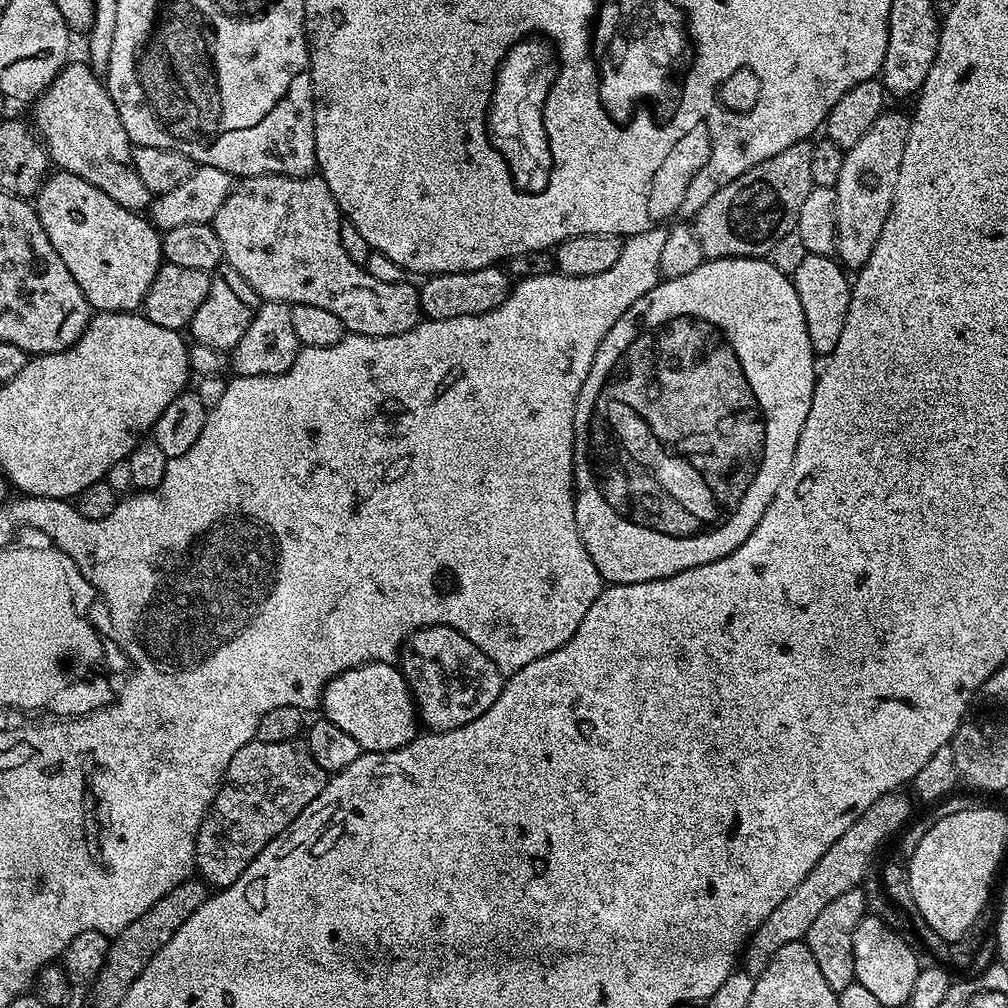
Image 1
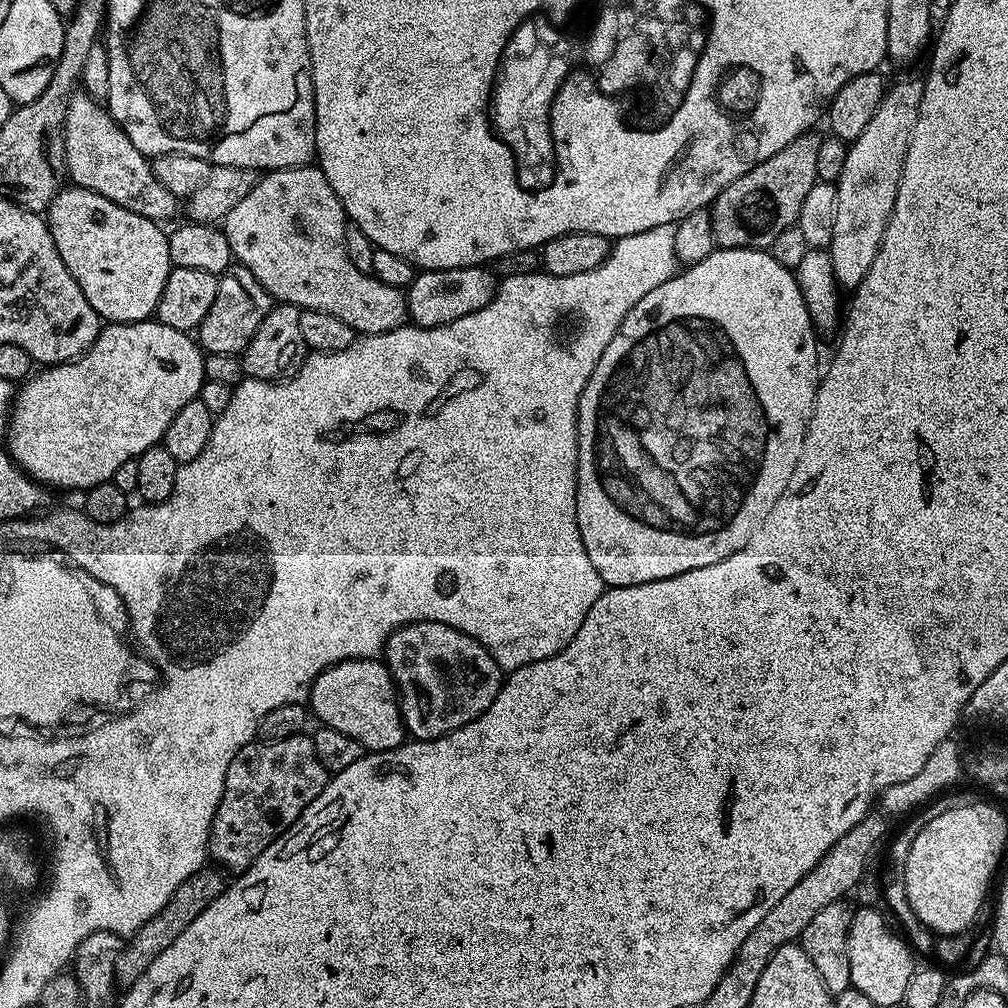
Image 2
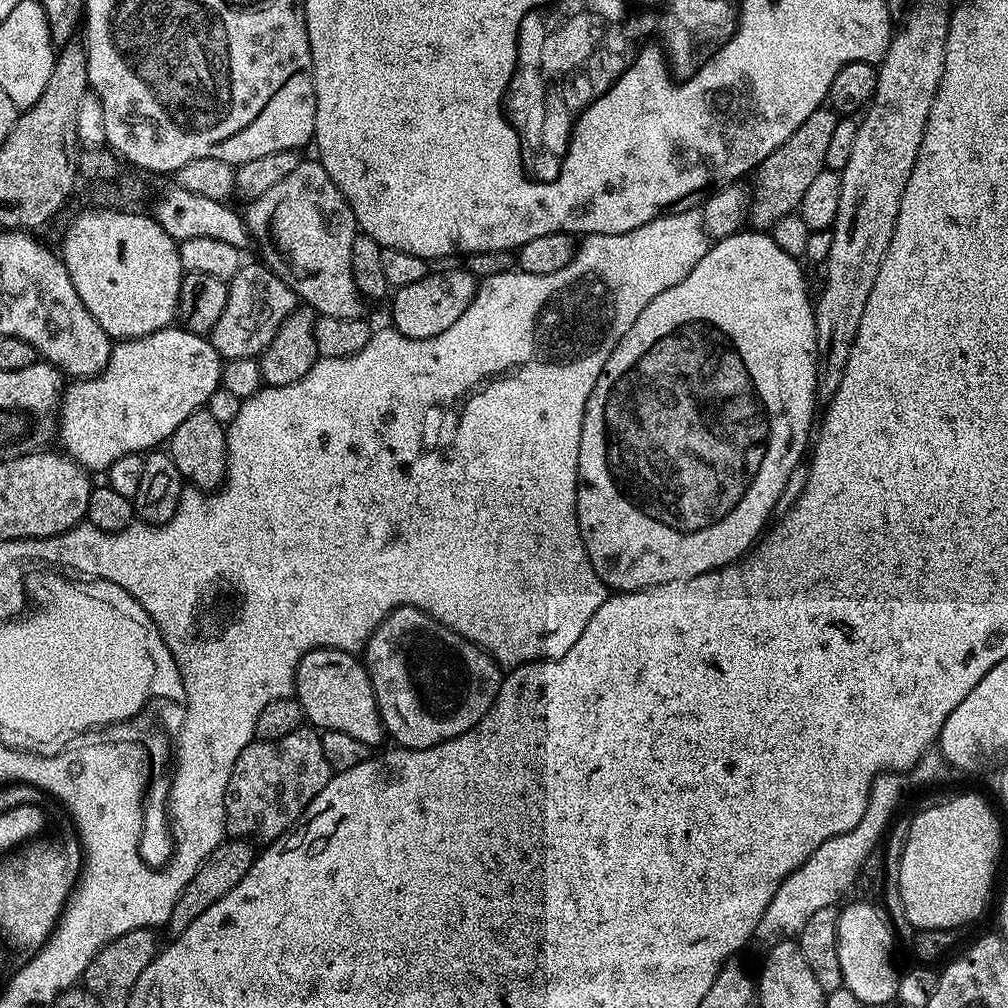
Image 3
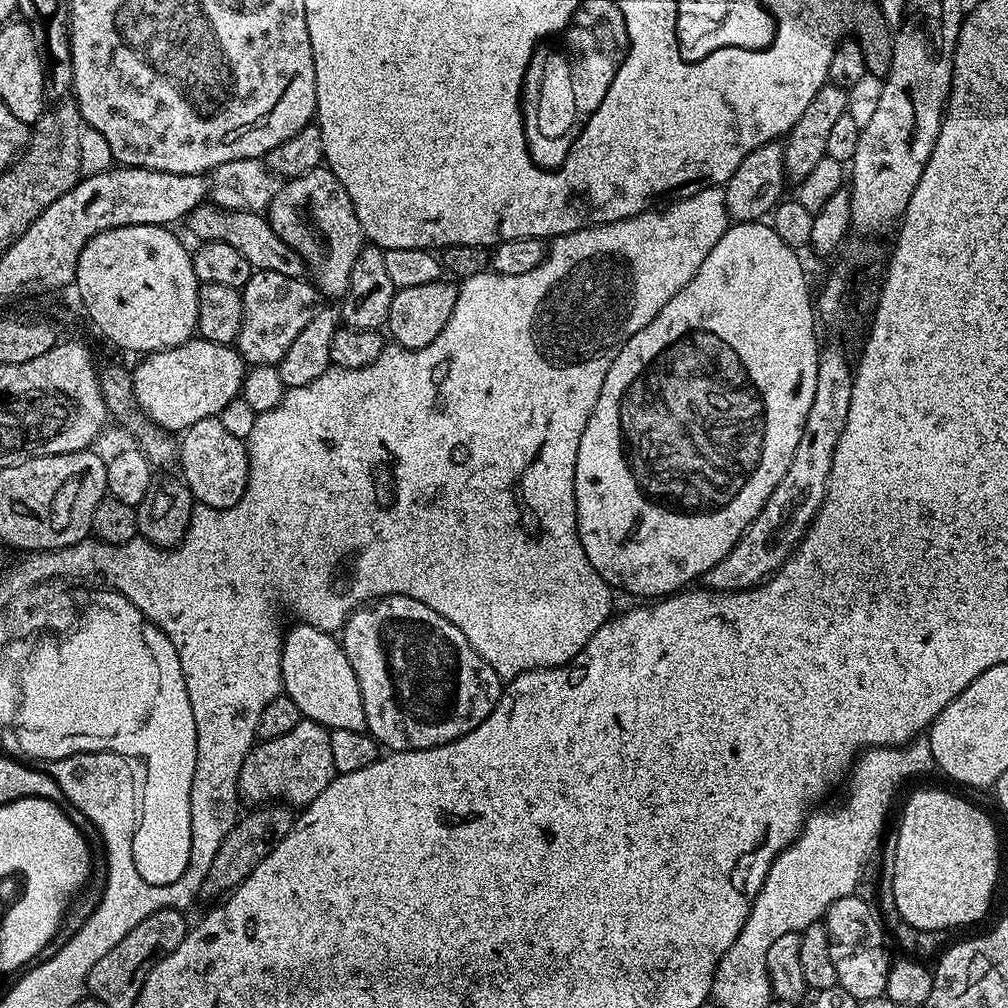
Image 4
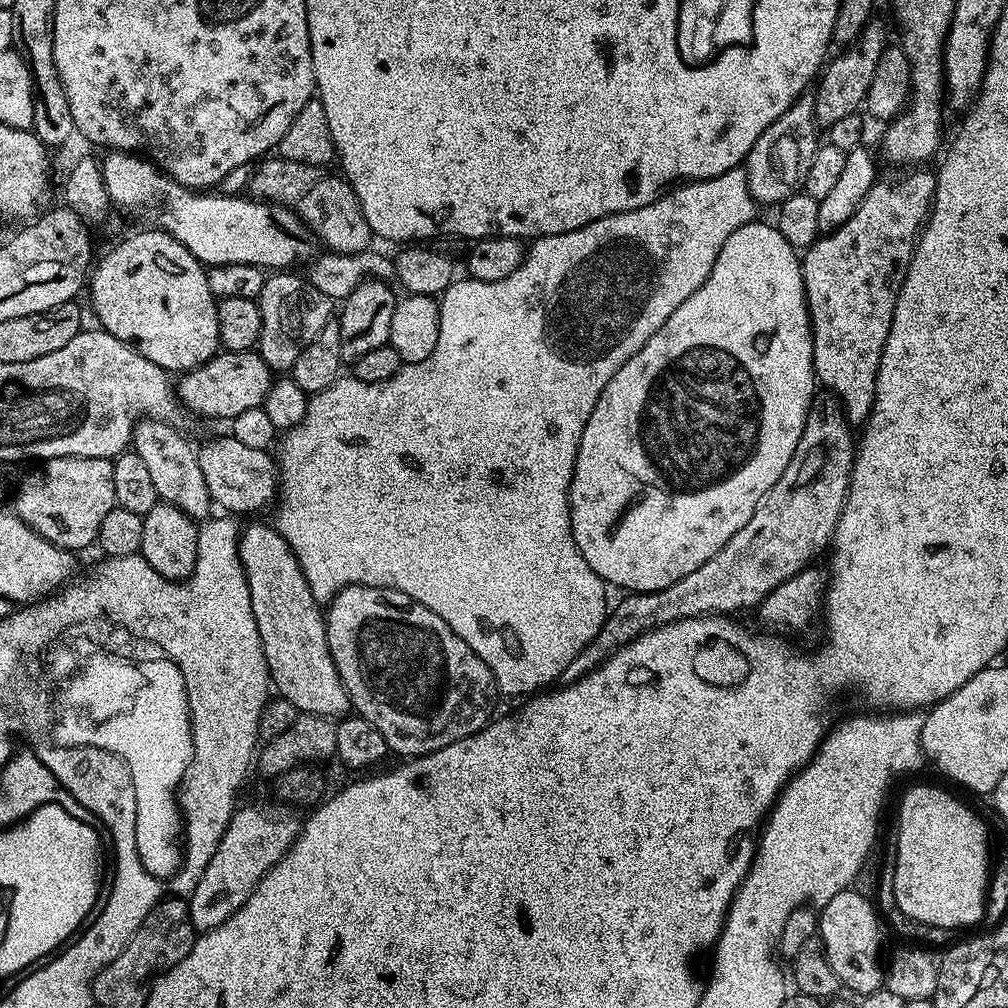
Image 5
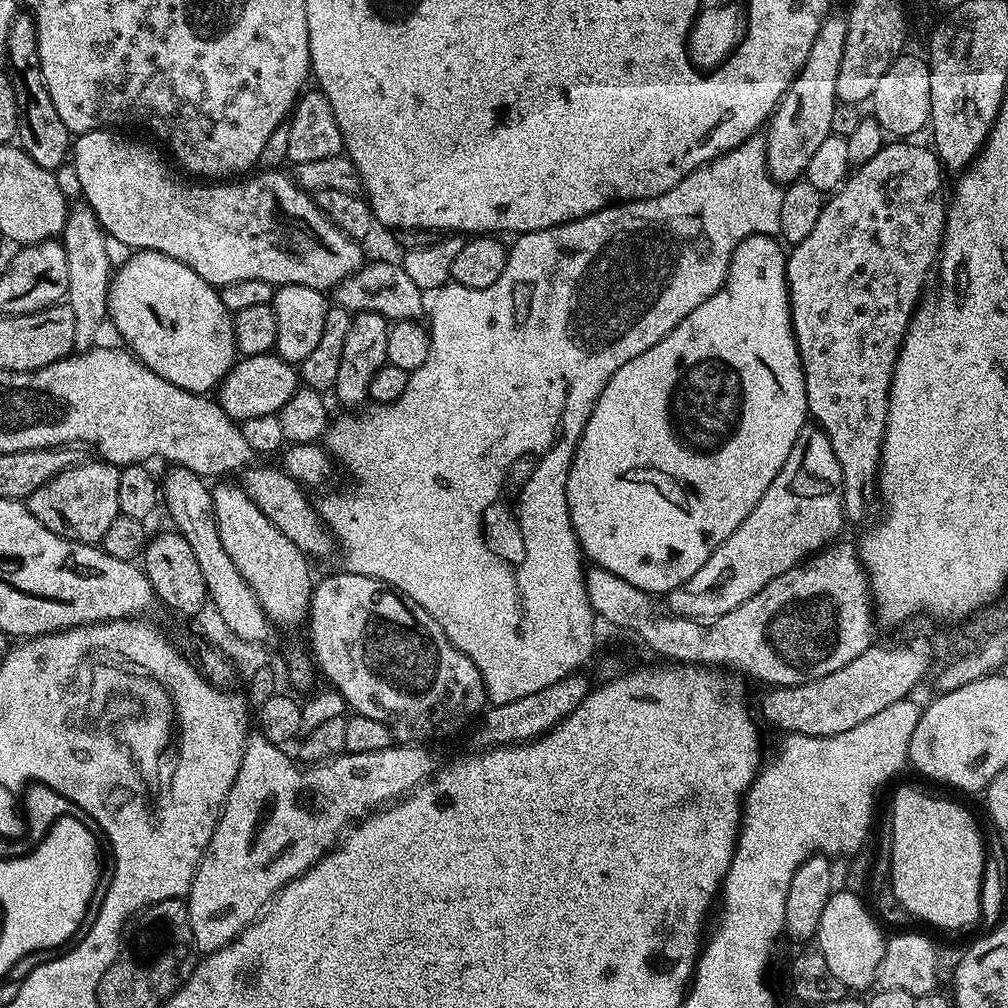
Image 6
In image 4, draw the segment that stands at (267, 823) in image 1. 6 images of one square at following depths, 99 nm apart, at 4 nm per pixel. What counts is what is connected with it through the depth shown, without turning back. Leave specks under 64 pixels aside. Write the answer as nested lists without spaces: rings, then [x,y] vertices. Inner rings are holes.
[[[301,718],[294,730],[281,734],[279,738],[259,741],[249,752],[242,762],[242,770],[238,774],[238,790],[241,801],[252,806],[263,806],[277,802],[285,806],[307,806],[330,786],[330,782],[338,775],[334,766],[334,757],[330,751],[330,731],[313,720]]]

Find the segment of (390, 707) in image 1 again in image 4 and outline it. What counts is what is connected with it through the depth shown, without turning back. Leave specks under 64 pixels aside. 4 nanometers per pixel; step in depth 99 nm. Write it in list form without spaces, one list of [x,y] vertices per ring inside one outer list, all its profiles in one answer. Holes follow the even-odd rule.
[[[307,622],[293,623],[293,628],[283,633],[280,646],[280,683],[283,695],[289,696],[298,706],[301,717],[318,722],[326,729],[338,730],[367,729],[366,710],[362,706],[362,690],[358,690],[358,678],[354,674],[354,666],[350,666],[350,658],[346,658],[343,643],[333,633],[323,632]]]

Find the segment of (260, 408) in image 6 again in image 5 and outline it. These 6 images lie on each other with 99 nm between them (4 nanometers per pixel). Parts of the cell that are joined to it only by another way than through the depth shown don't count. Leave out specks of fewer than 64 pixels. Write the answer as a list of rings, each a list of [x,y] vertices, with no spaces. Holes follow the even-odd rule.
[[[219,351],[211,356],[205,364],[183,373],[175,385],[174,391],[179,403],[185,409],[197,412],[200,416],[209,416],[212,420],[231,422],[245,410],[254,410],[263,405],[266,394],[274,379],[271,368],[260,357],[259,351],[226,352]],[[188,407],[188,408],[187,408]]]

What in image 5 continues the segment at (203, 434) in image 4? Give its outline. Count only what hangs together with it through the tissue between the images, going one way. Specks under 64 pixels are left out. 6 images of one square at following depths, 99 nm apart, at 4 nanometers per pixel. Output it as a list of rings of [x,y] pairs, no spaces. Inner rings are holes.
[[[224,434],[213,444],[199,445],[196,457],[202,468],[202,478],[206,478],[206,490],[210,490],[210,498],[217,509],[225,508],[228,514],[260,512],[277,499],[278,464],[271,451],[253,450],[238,442],[238,438]]]

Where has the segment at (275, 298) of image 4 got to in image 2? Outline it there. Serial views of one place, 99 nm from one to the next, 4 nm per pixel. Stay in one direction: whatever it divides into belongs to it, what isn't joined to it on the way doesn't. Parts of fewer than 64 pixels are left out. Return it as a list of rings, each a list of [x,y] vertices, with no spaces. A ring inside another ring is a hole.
[[[233,262],[218,277],[218,294],[214,294],[214,306],[210,306],[210,314],[198,329],[198,343],[205,353],[240,354],[244,347],[254,338],[258,326],[266,318],[266,314],[274,307],[274,298],[250,274],[245,264]]]

